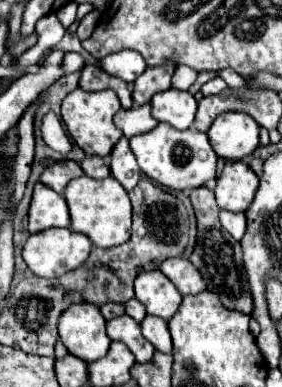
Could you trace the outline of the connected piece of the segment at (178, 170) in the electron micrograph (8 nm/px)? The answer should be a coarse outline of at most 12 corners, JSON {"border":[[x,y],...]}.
{"border":[[158,123],[130,139],[156,183],[190,191],[216,177],[206,133]]}

